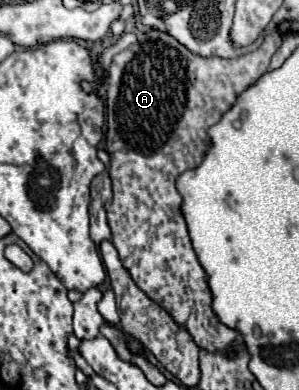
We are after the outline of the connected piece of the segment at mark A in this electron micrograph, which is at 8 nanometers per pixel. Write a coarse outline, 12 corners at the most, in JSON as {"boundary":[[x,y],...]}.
{"boundary":[[150,30],[106,92],[106,206],[124,268],[210,352],[176,178],[282,42],[234,60]]}

